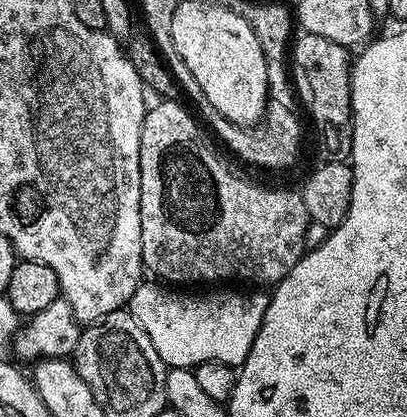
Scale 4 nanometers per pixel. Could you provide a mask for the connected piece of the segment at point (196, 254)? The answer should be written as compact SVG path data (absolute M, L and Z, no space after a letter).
M161 101L154 109L152 106L143 119L143 135L139 135L142 266L148 272L150 269L154 278L177 287L201 287L204 281L276 287L307 252L305 236L310 220L300 192L296 188L268 189L236 177L205 142L198 118L182 105Z

